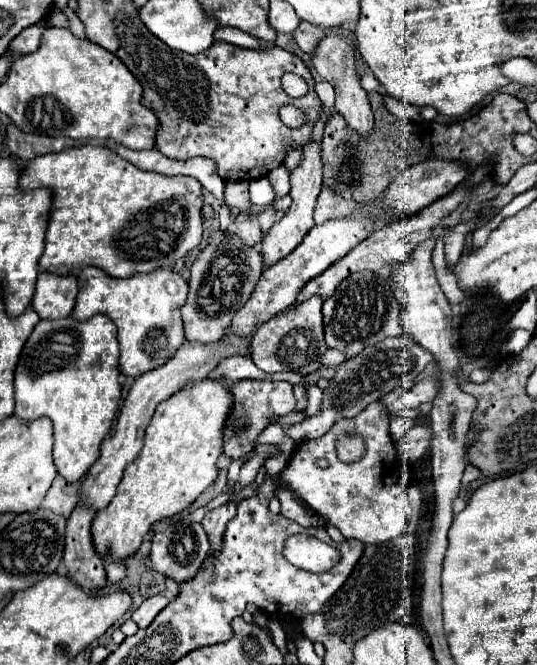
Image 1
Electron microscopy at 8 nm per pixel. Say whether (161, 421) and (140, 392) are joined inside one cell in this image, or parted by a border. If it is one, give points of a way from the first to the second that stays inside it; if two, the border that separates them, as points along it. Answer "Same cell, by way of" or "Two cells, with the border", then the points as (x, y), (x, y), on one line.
Two cells, with the border (117, 487), (123, 478), (125, 467), (128, 467), (139, 456), (143, 448), (146, 428), (159, 403), (166, 401), (192, 382), (208, 378)

